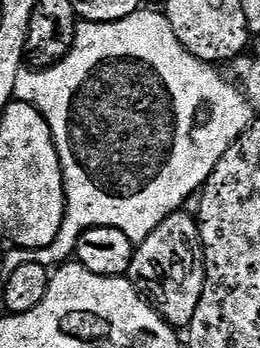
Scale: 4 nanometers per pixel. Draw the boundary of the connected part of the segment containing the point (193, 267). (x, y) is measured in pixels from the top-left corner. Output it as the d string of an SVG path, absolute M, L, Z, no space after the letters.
M184 208L166 216L166 220L135 247L131 273L136 274L135 281L165 322L173 328L187 328L194 320L194 312L198 312L198 300L202 300L206 280L199 221Z

